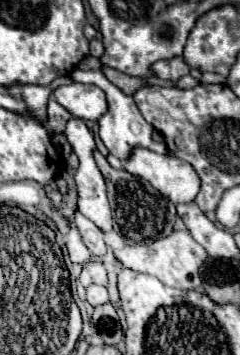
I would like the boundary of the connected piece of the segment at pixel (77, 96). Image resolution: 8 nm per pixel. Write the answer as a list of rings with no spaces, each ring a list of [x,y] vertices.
[[[69,83],[55,89],[53,97],[77,119],[97,121],[107,111],[107,97],[95,85]]]

